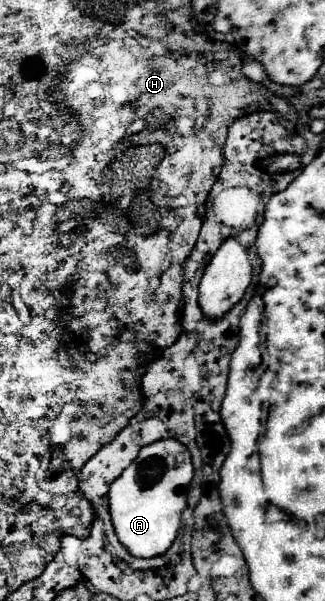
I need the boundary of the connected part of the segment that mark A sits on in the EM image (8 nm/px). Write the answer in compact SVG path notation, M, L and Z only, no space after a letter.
M161 439L157 443L145 445L137 459L111 483L109 487L109 513L115 527L115 533L121 541L121 545L133 555L133 557L157 557L165 555L165 551L173 545L177 531L181 527L181 513L187 505L187 489L193 479L193 465L191 455L183 443L177 443L177 439Z

